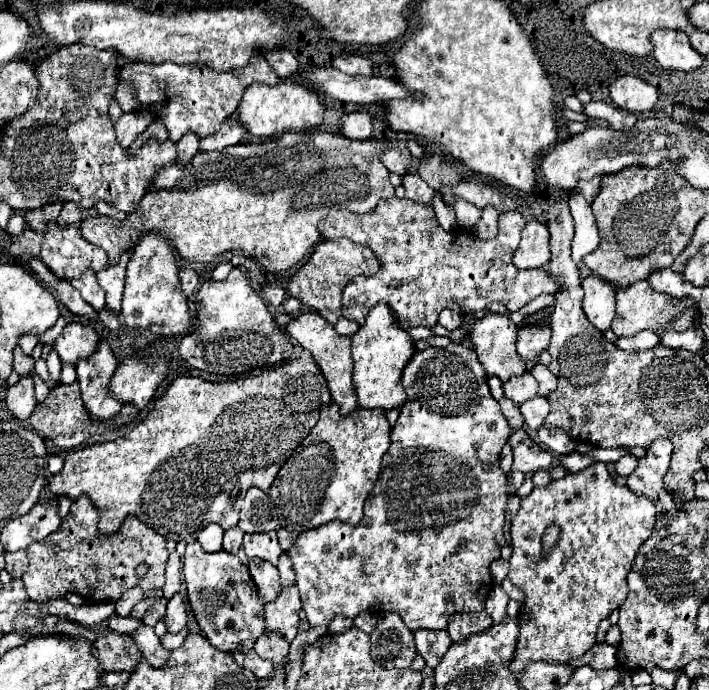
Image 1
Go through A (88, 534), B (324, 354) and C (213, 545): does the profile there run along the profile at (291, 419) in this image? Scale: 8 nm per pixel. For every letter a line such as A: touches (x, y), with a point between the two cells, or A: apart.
A: touches (121, 522)
B: touches (321, 370)
C: touches (210, 523)

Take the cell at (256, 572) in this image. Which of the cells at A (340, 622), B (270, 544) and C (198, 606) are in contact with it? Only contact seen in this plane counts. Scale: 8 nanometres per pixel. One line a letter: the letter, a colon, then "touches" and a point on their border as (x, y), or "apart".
A: apart
B: touches (264, 560)
C: touches (255, 583)

